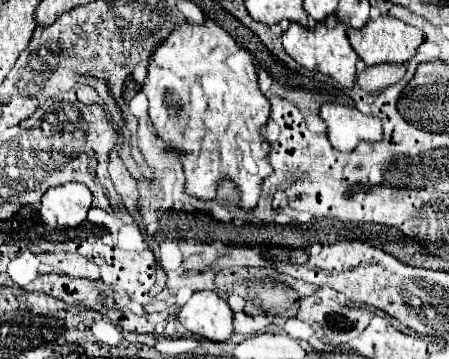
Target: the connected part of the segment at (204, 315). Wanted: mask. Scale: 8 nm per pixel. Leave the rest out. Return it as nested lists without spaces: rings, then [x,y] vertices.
[[[197,291],[181,307],[179,323],[195,337],[227,341],[233,333],[233,311],[215,291]]]

